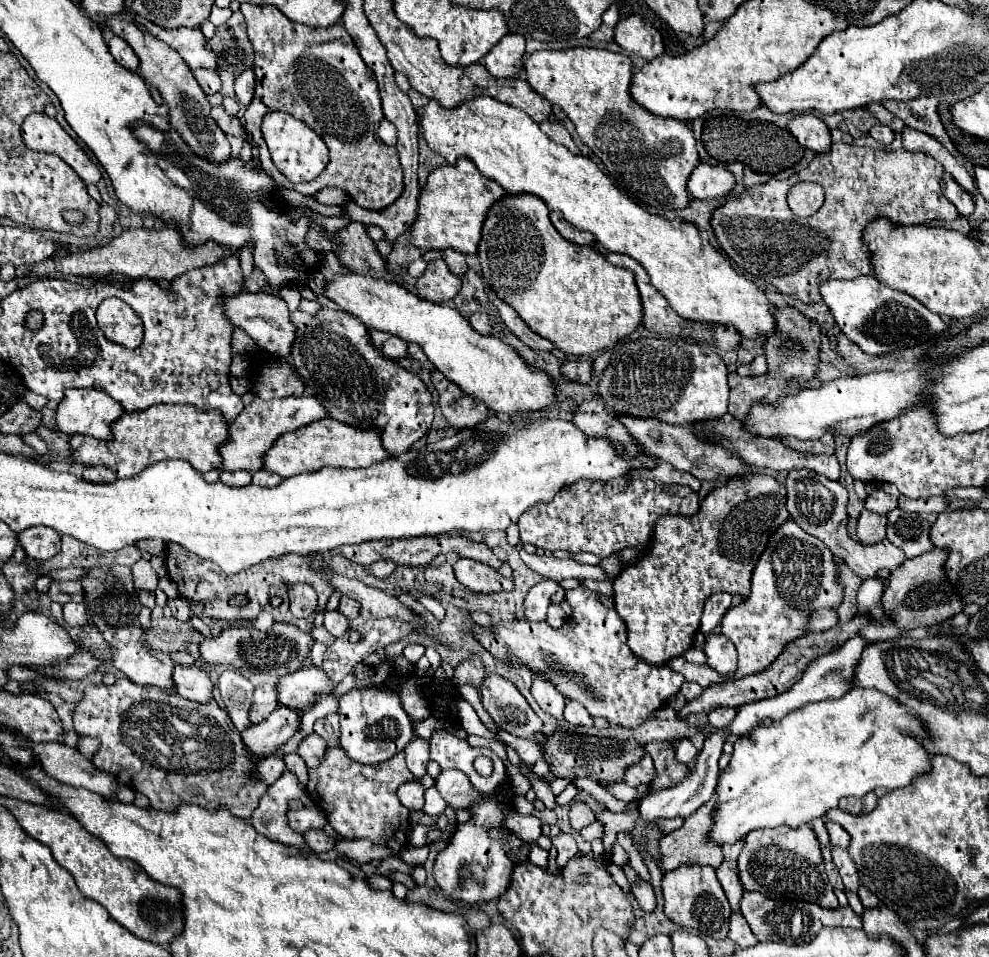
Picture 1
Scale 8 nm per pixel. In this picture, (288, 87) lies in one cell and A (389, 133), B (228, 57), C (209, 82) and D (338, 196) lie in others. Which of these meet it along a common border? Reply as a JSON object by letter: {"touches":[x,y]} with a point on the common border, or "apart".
{"A":{"touches":[379,135]},"B":{"touches":[248,37]},"C":"apart","D":{"touches":[334,187]}}

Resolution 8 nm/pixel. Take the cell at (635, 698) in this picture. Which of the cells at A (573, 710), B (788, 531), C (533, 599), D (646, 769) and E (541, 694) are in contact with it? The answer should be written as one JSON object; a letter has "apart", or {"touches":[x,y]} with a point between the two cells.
{"A":{"touches":[582,705]},"B":{"touches":[676,671]},"C":{"touches":[534,621]},"D":"apart","E":{"touches":[553,685]}}

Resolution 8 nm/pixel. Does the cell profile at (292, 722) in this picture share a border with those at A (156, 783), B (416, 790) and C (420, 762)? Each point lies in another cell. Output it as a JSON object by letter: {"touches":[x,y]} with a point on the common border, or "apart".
{"A":{"touches":[246,747]},"B":"apart","C":"apart"}

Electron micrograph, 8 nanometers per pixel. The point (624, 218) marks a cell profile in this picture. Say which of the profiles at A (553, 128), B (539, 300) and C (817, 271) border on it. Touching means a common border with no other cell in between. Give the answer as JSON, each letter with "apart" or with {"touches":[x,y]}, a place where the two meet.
{"A":{"touches":[558,142]},"B":{"touches":[532,195]},"C":{"touches":[733,263]}}

